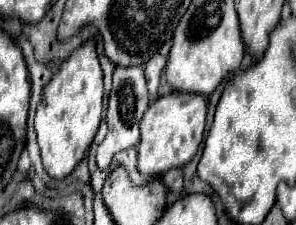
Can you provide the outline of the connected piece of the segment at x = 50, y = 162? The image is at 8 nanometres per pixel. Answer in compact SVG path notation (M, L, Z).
M95 40L75 50L45 84L35 116L35 132L45 172L51 178L65 178L83 160L101 122L103 72L95 52Z

